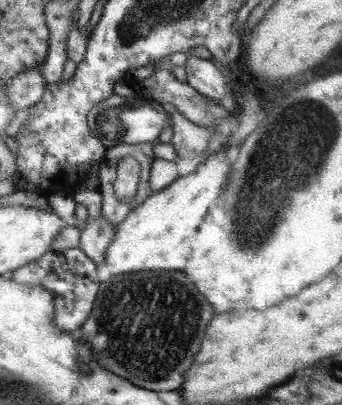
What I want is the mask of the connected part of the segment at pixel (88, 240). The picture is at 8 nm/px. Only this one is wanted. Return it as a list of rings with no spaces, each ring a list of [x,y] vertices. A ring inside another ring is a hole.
[[[103,216],[97,219],[87,220],[85,228],[80,231],[79,248],[83,253],[95,262],[97,268],[105,258],[105,252],[115,237],[116,226]]]

